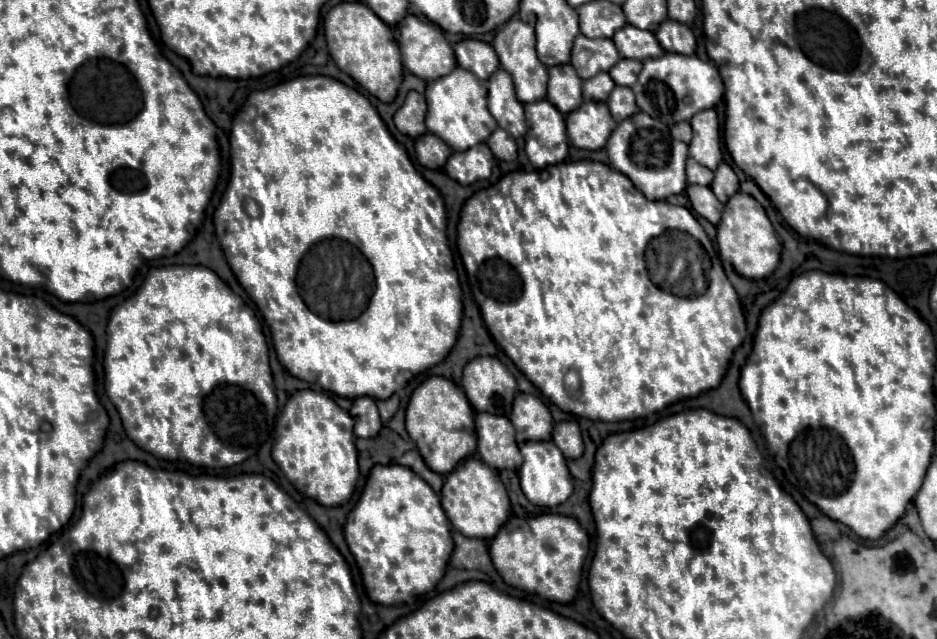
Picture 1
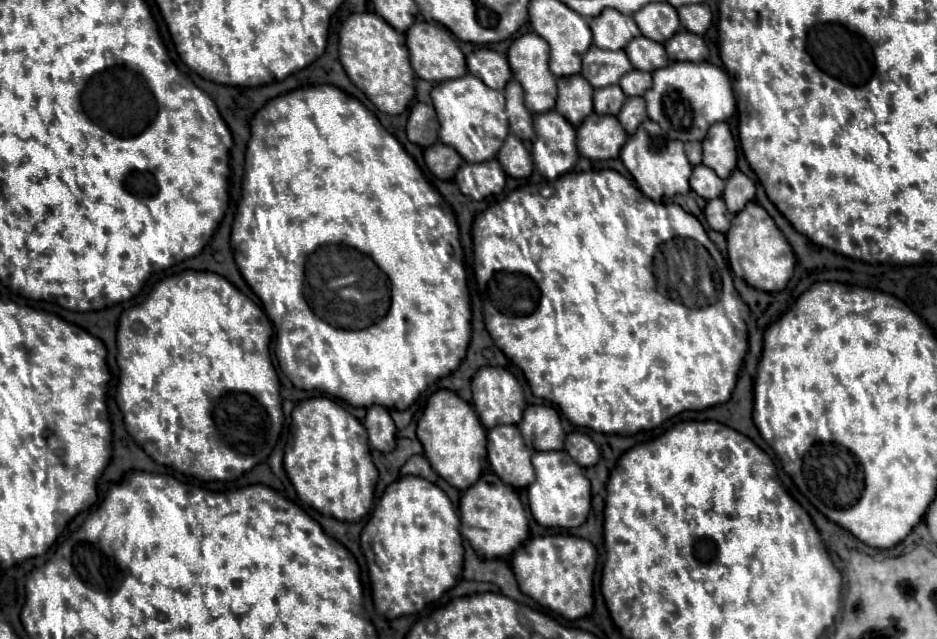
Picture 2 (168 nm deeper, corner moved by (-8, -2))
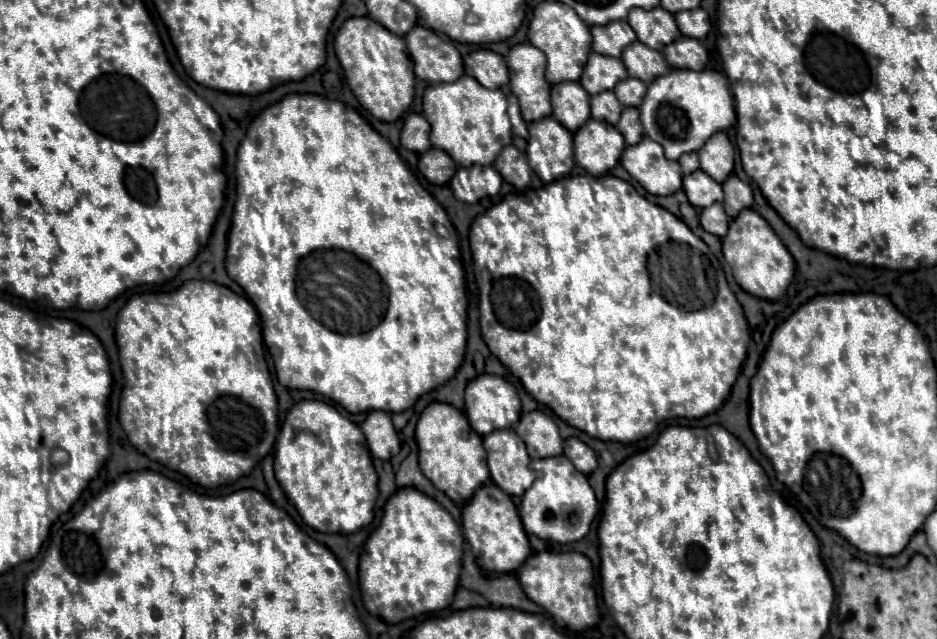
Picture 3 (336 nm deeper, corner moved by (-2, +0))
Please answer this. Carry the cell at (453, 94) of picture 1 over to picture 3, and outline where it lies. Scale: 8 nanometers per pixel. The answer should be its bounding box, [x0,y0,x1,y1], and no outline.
[422,76,512,168]

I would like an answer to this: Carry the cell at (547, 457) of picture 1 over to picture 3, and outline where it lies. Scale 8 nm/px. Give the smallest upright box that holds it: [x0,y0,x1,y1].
[520,456,598,544]

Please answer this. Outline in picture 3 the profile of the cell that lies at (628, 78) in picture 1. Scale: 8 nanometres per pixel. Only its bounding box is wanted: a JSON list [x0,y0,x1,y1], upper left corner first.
[614,78,646,108]

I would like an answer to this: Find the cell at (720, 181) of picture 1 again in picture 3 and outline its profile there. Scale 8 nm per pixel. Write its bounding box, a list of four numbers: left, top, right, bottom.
[724,176,752,218]

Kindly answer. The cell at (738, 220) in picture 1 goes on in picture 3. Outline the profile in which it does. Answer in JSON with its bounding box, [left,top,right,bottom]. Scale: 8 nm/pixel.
[722,210,794,300]

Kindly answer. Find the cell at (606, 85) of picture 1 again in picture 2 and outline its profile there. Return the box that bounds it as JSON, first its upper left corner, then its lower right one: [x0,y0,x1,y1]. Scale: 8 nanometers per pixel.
[594,86,626,116]

